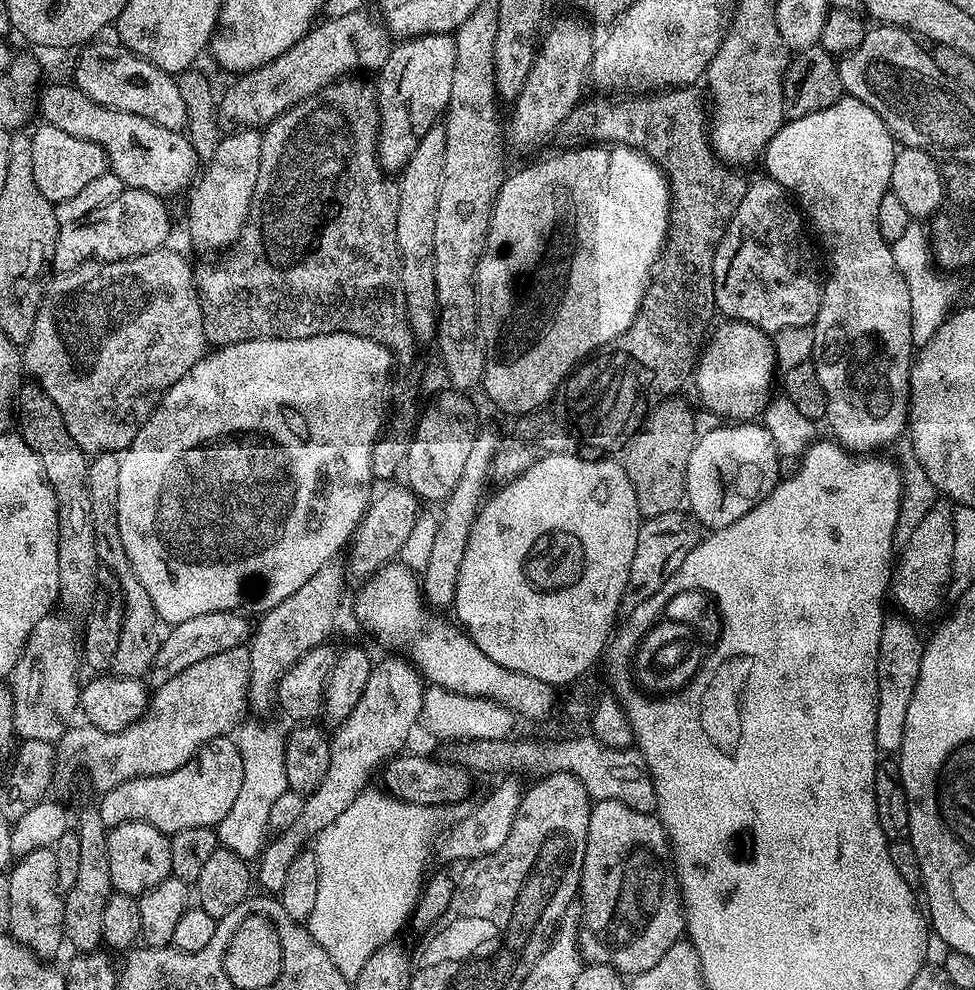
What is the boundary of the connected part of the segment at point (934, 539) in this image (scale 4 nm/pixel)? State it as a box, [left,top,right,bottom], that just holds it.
[890,502,955,620]

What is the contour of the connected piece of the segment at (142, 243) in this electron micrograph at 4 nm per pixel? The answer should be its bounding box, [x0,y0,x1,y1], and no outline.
[51,188,168,274]

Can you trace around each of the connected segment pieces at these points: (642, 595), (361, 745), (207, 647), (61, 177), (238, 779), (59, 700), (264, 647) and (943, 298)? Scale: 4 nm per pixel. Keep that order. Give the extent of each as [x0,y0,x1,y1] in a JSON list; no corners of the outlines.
[[617,510,698,619],[254,655,425,893],[147,612,250,690],[31,123,109,205],[99,735,242,834],[10,614,82,741],[247,563,346,712],[891,222,956,346]]

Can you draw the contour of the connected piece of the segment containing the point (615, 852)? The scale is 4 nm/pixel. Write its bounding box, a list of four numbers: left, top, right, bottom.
[578,800,686,974]

